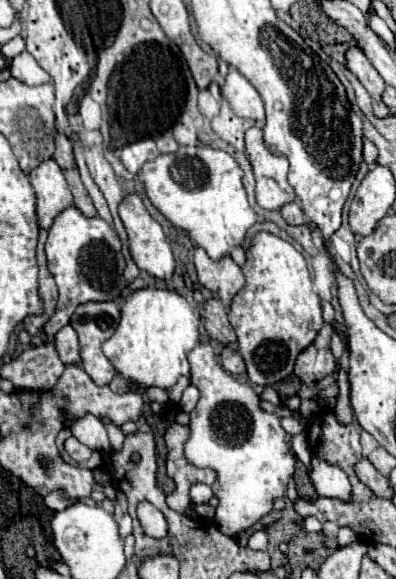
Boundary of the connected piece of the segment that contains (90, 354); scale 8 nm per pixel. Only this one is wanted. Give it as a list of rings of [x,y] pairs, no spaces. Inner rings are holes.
[[[113,301],[83,303],[71,317],[71,325],[79,335],[83,369],[97,385],[109,385],[109,381],[115,377],[115,369],[103,355],[101,345],[113,335],[117,323],[119,309]]]

